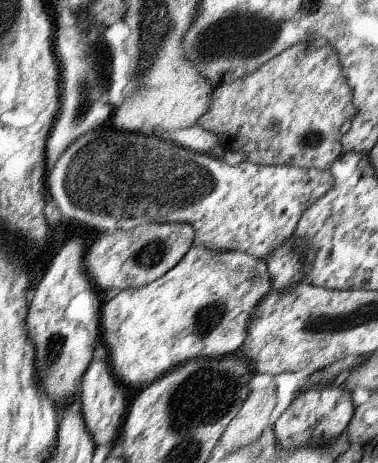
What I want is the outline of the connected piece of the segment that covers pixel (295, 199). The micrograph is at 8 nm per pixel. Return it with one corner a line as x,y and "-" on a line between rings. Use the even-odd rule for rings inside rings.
111,117
102,126
102,129
94,129
90,133
84,133
78,141
74,141
61,155
58,157
53,171
48,179
49,193
51,199
56,204
56,208
60,211
60,214
68,221
74,221
82,227
88,227
88,229
94,229
98,233
109,232
115,230
130,230
134,226
139,224
146,224
153,222
156,224
166,224
169,222
181,222
189,224
194,229
194,238
192,246
203,246
210,249
213,252
224,251
238,251
248,253
253,257
262,259
265,263
267,253
284,242
293,232
298,222
301,212
317,198
320,198
331,186
331,176
324,170
305,169
295,166
288,166
283,164
276,165
262,165
254,164
251,162
243,162
238,165
227,165
220,157
208,154
198,154
191,150
174,145
168,141
165,137
162,139
156,139
154,134
149,135
144,139
143,134
132,134
127,132
116,133
111,125

